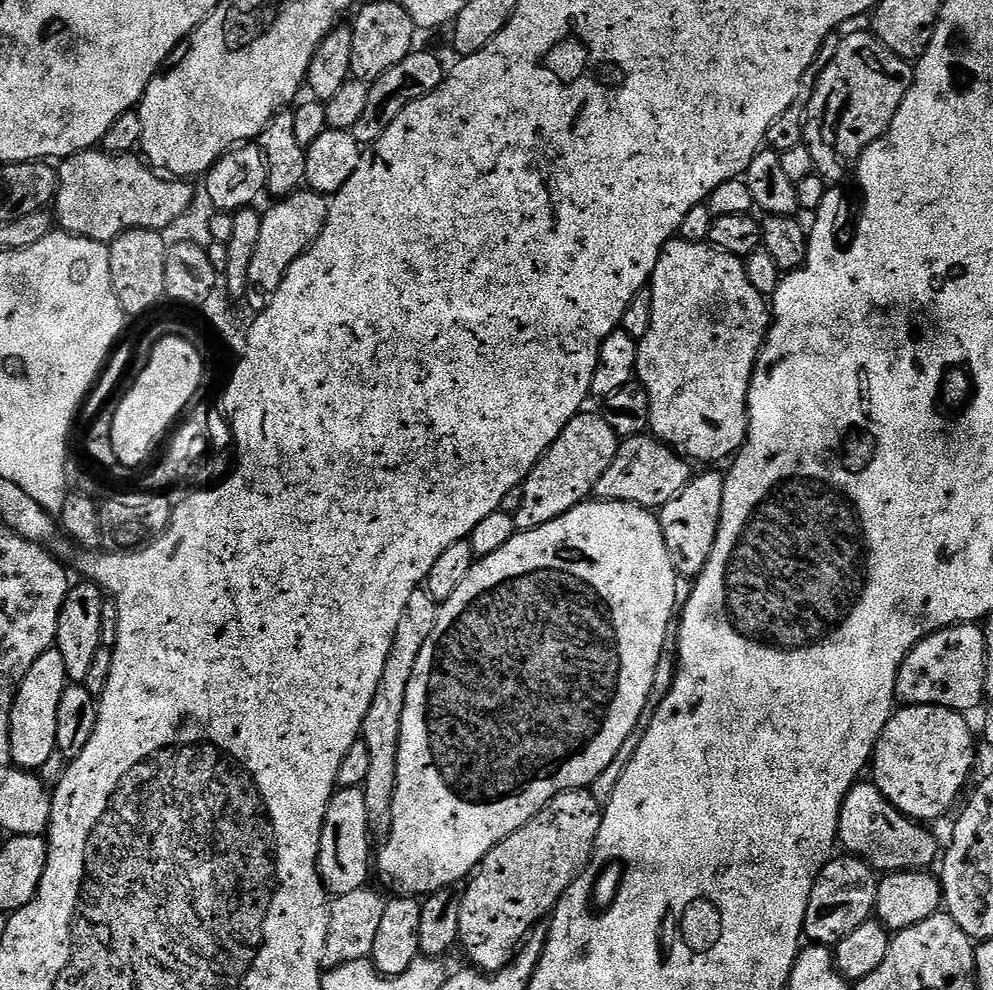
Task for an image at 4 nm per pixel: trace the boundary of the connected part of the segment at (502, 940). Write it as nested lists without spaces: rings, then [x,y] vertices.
[[[575,788],[569,792],[558,794],[537,816],[530,818],[530,822],[526,822],[526,826],[514,830],[514,834],[510,834],[505,840],[498,842],[498,846],[494,846],[494,850],[490,850],[490,854],[486,854],[484,861],[479,864],[474,875],[467,881],[464,897],[462,898],[462,915],[458,918],[458,930],[460,931],[458,944],[461,949],[464,947],[465,954],[472,959],[469,960],[471,967],[491,974],[505,968],[516,957],[520,945],[524,943],[524,939],[528,937],[528,933],[531,932],[533,926],[541,923],[551,913],[552,909],[556,907],[556,903],[562,898],[564,891],[570,886],[570,882],[574,882],[574,878],[578,878],[578,874],[582,874],[584,867],[592,863],[592,851],[596,845],[598,830],[603,817],[603,807],[598,802],[598,798],[594,798],[591,790],[588,788]]]

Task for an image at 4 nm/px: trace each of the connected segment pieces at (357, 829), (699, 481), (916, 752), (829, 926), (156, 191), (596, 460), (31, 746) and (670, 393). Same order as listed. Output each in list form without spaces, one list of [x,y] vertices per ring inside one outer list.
[[[363,787],[340,788],[333,792],[322,826],[322,842],[318,854],[320,877],[329,897],[351,894],[369,883],[368,867],[371,869],[374,864],[374,844],[372,848],[368,831],[370,825]]]
[[[716,472],[693,475],[692,481],[674,499],[659,509],[658,519],[662,526],[662,538],[670,554],[670,562],[676,568],[677,577],[695,578],[706,566],[710,550],[714,550],[714,538],[718,534],[722,514],[724,476]]]
[[[910,704],[897,707],[886,722],[872,749],[871,779],[909,820],[928,822],[924,820],[946,815],[952,807],[957,807],[960,791],[969,787],[968,775],[976,764],[976,740],[971,726],[964,720],[967,719],[963,712],[929,704]]]
[[[851,854],[837,855],[820,871],[814,890],[810,890],[810,906],[806,906],[804,919],[805,937],[814,944],[839,944],[842,938],[858,930],[858,926],[873,919],[877,894],[878,874],[866,861]]]
[[[103,150],[79,152],[77,156],[65,156],[59,161],[54,220],[63,231],[72,236],[90,238],[94,242],[106,245],[118,239],[129,228],[160,232],[186,213],[194,193],[193,185],[188,184],[191,183],[184,178],[165,178],[136,154],[115,156]]]
[[[581,411],[579,416],[568,423],[566,430],[558,434],[546,455],[524,480],[522,506],[518,506],[514,513],[519,531],[529,532],[546,522],[554,522],[554,518],[583,504],[595,493],[598,478],[602,478],[610,462],[614,462],[614,454],[620,449],[621,437],[610,430],[610,422],[606,422],[603,414],[588,411]]]
[[[55,646],[48,648],[42,658],[36,659],[26,678],[22,678],[10,710],[10,754],[17,769],[41,770],[51,762],[52,756],[57,755],[58,706],[69,683],[66,661]]]
[[[673,238],[660,249],[660,257],[656,263],[656,268],[652,272],[650,281],[652,289],[652,313],[650,314],[650,331],[646,333],[646,338],[638,341],[636,349],[638,358],[636,359],[636,380],[646,390],[650,398],[650,422],[648,427],[651,435],[656,439],[679,452],[681,456],[689,461],[696,460],[724,460],[735,457],[748,439],[748,391],[752,375],[756,369],[756,360],[760,357],[760,350],[764,347],[764,340],[768,336],[768,330],[772,323],[772,314],[769,301],[750,283],[750,278],[746,278],[746,266],[741,257],[723,252],[721,248],[714,248],[705,242],[686,242],[679,238]]]

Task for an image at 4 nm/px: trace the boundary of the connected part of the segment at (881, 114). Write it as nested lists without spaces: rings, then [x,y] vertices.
[[[871,31],[852,32],[841,39],[838,54],[822,70],[818,86],[808,107],[808,119],[804,121],[804,143],[814,158],[816,172],[825,181],[840,182],[853,175],[860,156],[876,140],[884,135],[906,90],[910,90],[914,68],[894,50],[890,50]]]

